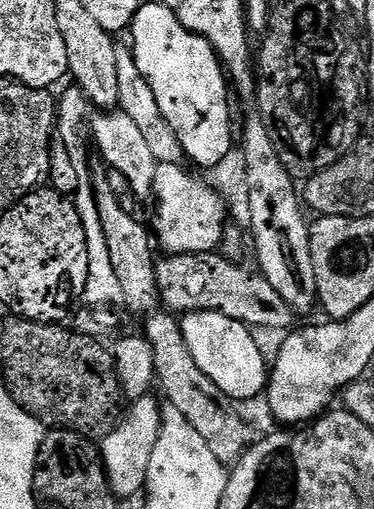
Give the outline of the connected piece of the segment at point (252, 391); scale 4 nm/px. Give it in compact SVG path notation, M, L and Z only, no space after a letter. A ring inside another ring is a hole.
M190 312L180 320L180 329L202 374L206 374L206 378L230 399L237 402L252 400L265 391L270 368L266 360L264 364L264 352L247 324L217 312Z

